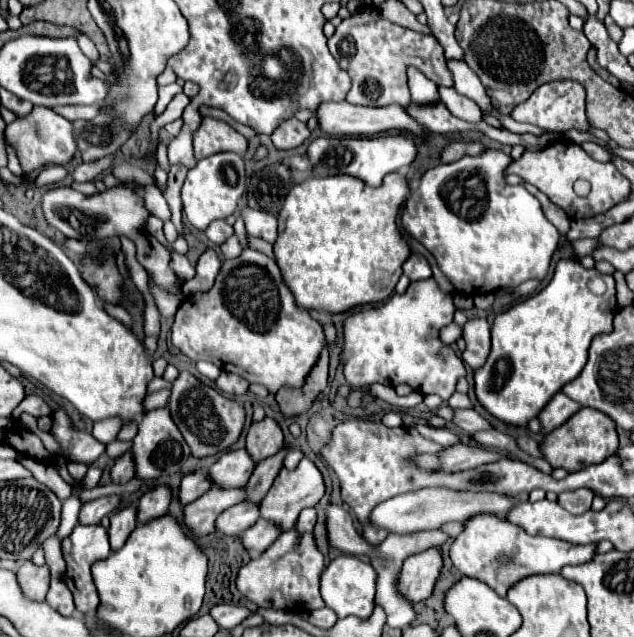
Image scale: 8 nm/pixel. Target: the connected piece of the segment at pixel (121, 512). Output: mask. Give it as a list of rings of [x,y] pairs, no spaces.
[[[126,505],[110,515],[108,533],[110,533],[112,551],[116,551],[118,547],[122,547],[122,543],[126,543],[128,535],[134,531],[134,527],[136,527],[136,507],[134,505]]]

